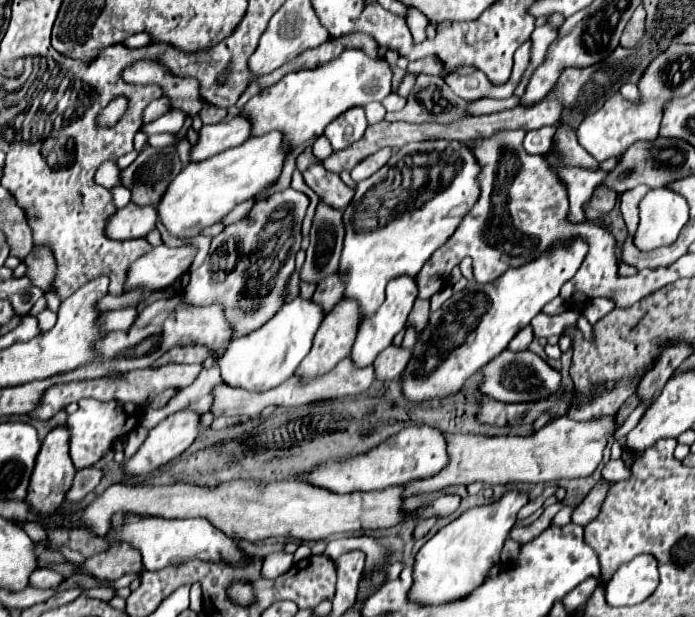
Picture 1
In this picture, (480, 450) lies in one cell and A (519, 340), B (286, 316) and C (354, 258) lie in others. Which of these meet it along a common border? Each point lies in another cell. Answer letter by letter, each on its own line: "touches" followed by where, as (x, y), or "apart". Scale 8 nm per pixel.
A: apart
B: apart
C: apart

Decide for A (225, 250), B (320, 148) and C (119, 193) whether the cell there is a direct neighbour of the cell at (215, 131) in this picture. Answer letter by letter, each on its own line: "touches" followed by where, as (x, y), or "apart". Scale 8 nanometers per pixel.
A: apart
B: apart
C: apart

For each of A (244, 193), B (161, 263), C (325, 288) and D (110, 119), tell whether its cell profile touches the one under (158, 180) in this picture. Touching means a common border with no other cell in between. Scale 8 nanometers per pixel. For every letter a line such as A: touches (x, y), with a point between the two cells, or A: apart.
A: touches (167, 186)
B: apart
C: apart
D: apart

